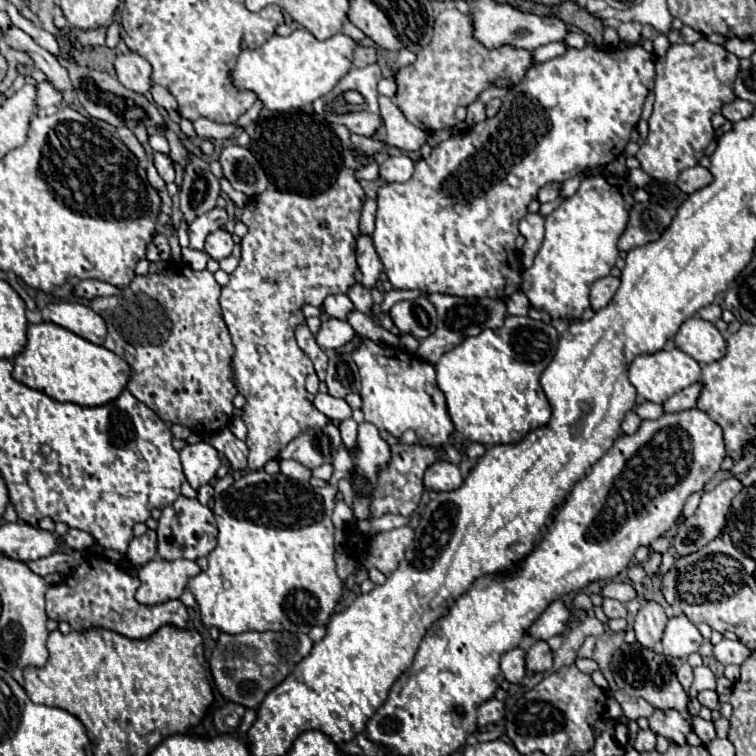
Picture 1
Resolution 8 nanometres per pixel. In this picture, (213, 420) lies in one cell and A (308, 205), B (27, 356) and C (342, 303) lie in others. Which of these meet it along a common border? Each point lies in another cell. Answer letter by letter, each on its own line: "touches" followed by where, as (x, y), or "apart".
A: touches (231, 340)
B: touches (123, 359)
C: apart

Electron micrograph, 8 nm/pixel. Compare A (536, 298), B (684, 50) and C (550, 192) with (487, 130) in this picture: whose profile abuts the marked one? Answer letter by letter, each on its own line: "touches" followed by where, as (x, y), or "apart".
A: touches (520, 278)
B: touches (654, 72)
C: touches (544, 185)

